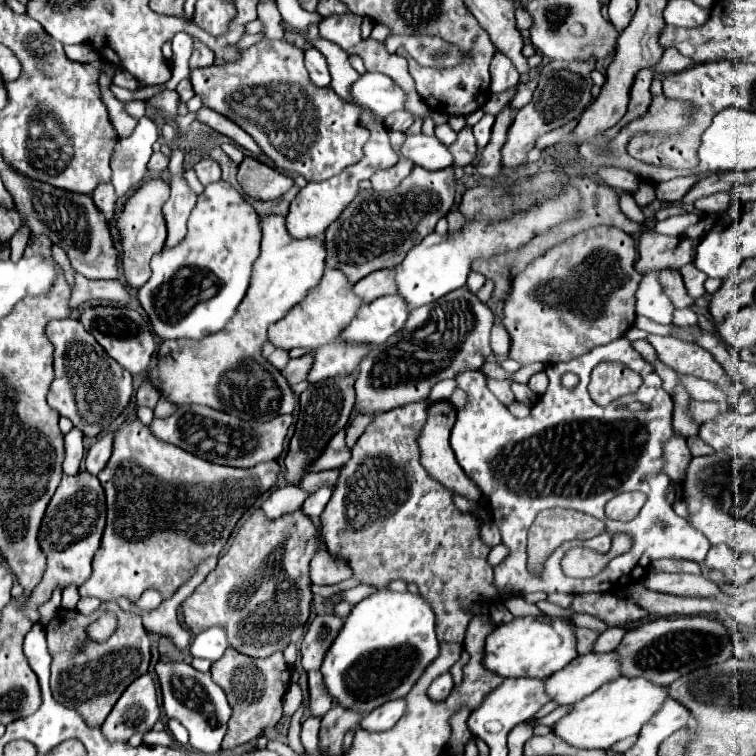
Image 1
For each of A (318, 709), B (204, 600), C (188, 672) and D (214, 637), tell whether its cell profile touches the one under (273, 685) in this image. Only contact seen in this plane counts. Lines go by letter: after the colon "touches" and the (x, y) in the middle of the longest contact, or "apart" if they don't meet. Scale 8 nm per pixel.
A: apart
B: touches (253, 657)
C: touches (227, 703)
D: touches (221, 656)

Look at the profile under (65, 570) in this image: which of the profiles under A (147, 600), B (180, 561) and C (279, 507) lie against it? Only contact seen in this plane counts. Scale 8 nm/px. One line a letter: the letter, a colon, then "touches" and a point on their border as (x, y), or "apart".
A: apart
B: touches (98, 547)
C: apart

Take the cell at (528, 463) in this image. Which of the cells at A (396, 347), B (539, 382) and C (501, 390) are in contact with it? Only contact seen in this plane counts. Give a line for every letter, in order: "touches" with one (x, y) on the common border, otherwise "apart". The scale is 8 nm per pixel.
A: touches (466, 371)
B: touches (547, 384)
C: touches (495, 395)

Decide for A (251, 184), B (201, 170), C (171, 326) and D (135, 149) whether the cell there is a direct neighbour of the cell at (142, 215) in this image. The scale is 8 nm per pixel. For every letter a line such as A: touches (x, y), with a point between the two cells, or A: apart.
A: apart
B: apart
C: touches (150, 267)
D: touches (136, 187)

